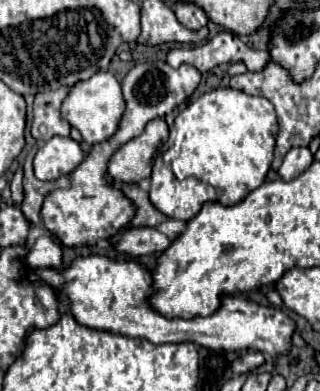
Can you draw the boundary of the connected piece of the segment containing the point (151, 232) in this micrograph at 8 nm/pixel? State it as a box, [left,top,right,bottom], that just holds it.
[116,228,170,256]

